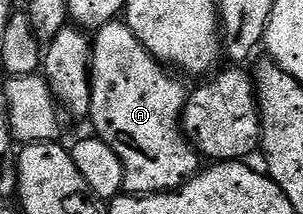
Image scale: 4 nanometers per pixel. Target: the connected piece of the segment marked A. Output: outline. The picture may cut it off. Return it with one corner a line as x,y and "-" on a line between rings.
121,19
111,20
109,24
103,24
97,29
96,35
92,40
94,57
90,60
90,89
92,90
92,98
90,99
89,123
94,123
93,130
96,136
102,139
116,152
116,156
123,163
123,169
126,172
125,191
136,196
153,196
155,192
177,192
182,185
187,184
200,171
200,155
195,148
190,145
190,140
182,132
182,111
186,106
188,97
188,88
185,88
179,77
173,71
168,70
167,65
159,62
154,55
140,42
140,38
136,38
136,34
132,34
132,30

